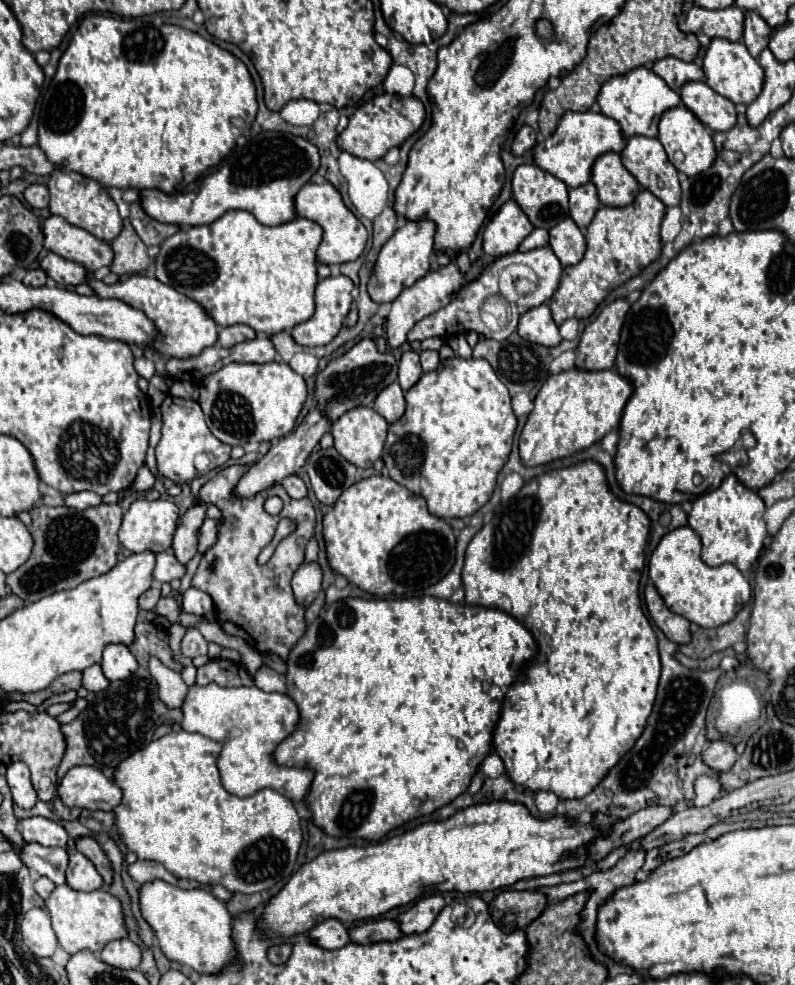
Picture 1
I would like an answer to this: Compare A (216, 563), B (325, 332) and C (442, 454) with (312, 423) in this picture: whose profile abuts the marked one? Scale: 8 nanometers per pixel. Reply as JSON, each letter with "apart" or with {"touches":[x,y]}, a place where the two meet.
{"A":{"touches":[255,495]},"B":"apart","C":"apart"}

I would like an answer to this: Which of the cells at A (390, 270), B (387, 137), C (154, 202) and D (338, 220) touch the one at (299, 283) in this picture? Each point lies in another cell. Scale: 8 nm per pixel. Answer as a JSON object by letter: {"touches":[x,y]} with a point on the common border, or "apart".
{"A":"apart","B":"apart","C":{"touches":[240,209]},"D":{"touches":[321,235]}}

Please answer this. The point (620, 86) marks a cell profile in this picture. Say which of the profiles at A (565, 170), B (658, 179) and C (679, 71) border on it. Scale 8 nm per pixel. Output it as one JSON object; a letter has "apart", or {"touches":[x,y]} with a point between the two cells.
{"A":{"touches":[615,120]},"B":{"touches":[641,135]},"C":{"touches":[663,80]}}

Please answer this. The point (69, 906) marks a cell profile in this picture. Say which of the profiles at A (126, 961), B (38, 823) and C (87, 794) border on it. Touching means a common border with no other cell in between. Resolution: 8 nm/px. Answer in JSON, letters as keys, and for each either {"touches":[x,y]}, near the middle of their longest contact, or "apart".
{"A":{"touches":[110,942]},"B":"apart","C":"apart"}

